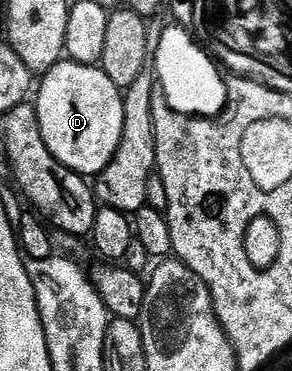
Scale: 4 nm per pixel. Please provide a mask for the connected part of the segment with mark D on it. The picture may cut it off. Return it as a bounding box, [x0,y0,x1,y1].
[35,59,123,179]

